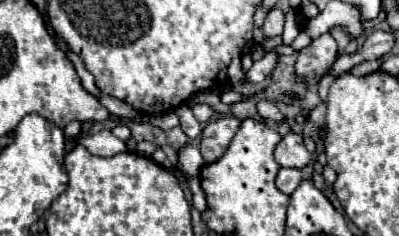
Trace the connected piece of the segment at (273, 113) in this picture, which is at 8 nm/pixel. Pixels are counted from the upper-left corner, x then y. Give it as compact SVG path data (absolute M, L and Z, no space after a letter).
M260 99L260 101L256 103L256 109L258 109L260 117L262 117L262 119L266 119L266 121L276 121L276 123L282 123L282 121L286 119L286 117L280 113L280 109L278 109L274 103L266 101L266 99Z

